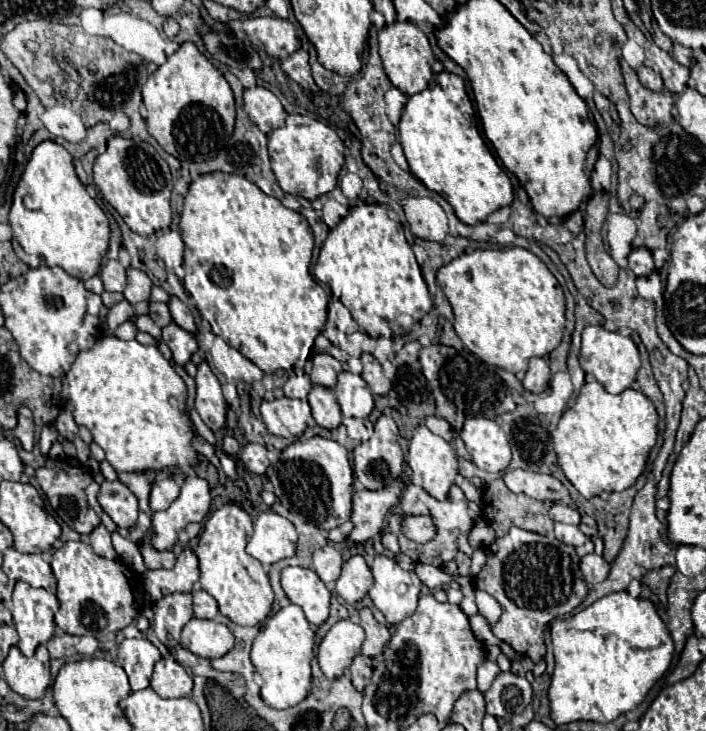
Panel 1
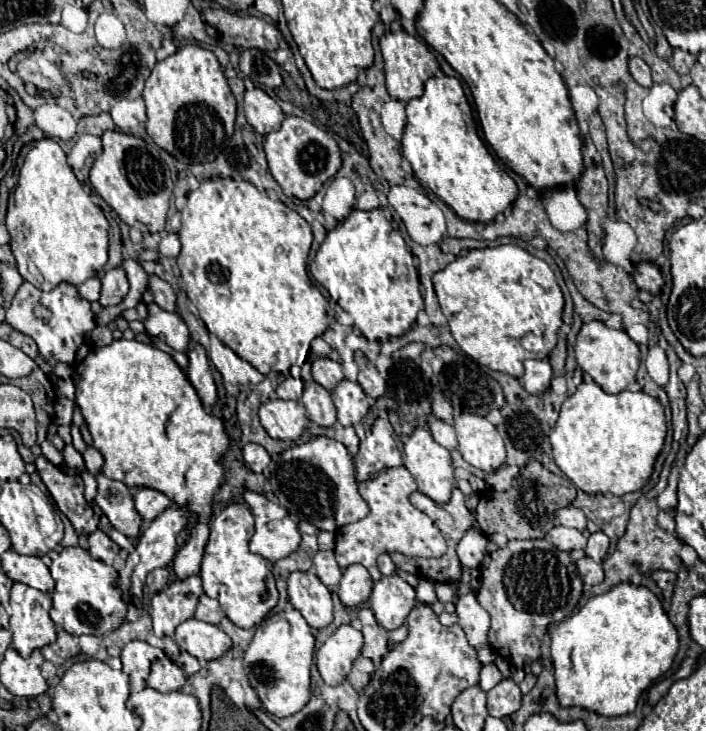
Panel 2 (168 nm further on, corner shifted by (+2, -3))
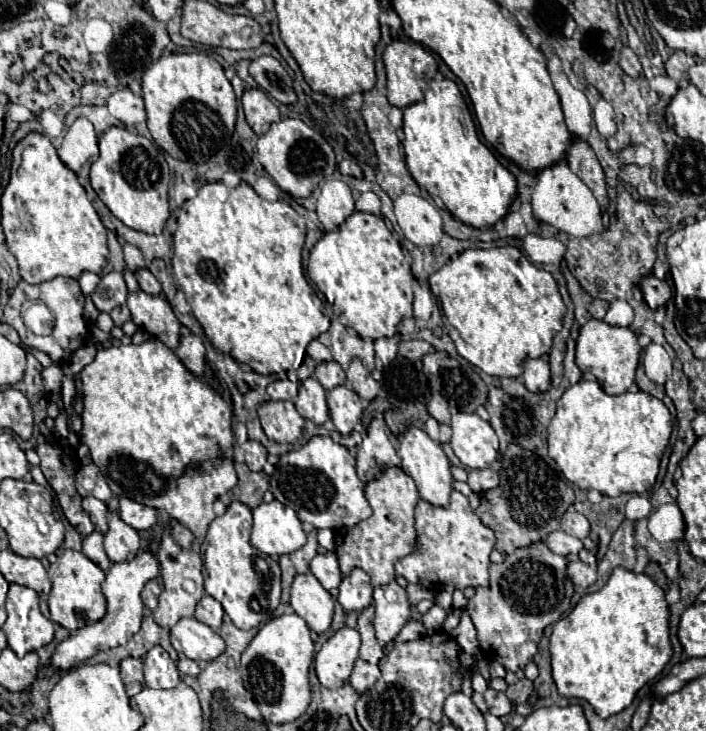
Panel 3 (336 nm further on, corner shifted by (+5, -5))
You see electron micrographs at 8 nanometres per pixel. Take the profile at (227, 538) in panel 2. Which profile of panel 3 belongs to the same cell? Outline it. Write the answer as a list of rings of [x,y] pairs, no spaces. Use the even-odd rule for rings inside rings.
[[[233,501],[227,511],[221,517],[215,517],[215,521],[209,525],[209,531],[201,545],[205,591],[223,605],[225,613],[239,629],[253,629],[269,621],[281,597],[279,565],[269,555],[251,547],[251,525],[251,509],[239,501]]]

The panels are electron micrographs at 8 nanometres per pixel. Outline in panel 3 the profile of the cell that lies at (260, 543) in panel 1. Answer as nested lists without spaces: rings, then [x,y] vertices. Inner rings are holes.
[[[279,501],[261,503],[255,507],[253,519],[255,523],[251,531],[251,545],[265,555],[279,557],[293,553],[307,543],[295,511],[281,505]]]

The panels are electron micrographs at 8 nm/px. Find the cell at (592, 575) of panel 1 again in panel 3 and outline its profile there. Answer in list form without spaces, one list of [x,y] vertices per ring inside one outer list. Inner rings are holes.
[[[569,563],[567,565],[567,575],[575,585],[587,589],[589,585],[593,585],[597,581],[597,568],[586,563]]]

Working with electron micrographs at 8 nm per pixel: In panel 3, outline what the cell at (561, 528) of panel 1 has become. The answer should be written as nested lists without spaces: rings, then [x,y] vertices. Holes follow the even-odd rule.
[[[553,531],[549,533],[549,537],[545,539],[545,545],[557,553],[557,555],[569,555],[569,553],[579,553],[583,549],[583,543],[581,539],[565,533],[565,531]]]

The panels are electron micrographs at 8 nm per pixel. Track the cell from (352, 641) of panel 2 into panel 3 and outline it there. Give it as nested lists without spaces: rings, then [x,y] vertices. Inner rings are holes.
[[[343,627],[329,641],[323,643],[315,655],[315,673],[323,687],[339,689],[351,675],[353,663],[359,657],[359,633],[357,629]]]

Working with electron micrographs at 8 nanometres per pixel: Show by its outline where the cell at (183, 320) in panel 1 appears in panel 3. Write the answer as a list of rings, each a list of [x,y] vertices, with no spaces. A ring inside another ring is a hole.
[[[139,269],[137,273],[135,273],[135,277],[137,277],[137,281],[139,281],[139,287],[141,287],[141,291],[145,291],[145,293],[149,293],[149,295],[153,295],[153,297],[159,297],[161,295],[161,283],[155,279],[155,275],[151,273],[151,271],[147,271],[147,269]]]

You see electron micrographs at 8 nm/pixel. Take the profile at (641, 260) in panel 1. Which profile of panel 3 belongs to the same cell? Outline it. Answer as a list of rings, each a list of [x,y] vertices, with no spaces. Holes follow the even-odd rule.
[[[645,275],[643,281],[641,281],[641,291],[643,291],[643,297],[647,301],[647,305],[655,311],[659,305],[665,305],[667,299],[671,297],[671,287],[657,279],[655,275]]]

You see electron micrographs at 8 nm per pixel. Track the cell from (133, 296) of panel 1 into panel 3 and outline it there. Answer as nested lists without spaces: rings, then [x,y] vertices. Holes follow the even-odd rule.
[[[125,243],[125,245],[123,245],[123,255],[125,255],[127,269],[129,269],[131,273],[135,273],[135,271],[139,271],[139,269],[143,269],[143,267],[145,267],[143,255],[141,255],[141,251],[139,251],[137,247],[133,247],[133,245]]]

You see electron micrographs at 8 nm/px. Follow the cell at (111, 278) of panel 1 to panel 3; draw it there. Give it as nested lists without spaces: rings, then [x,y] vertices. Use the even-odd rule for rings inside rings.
[[[107,273],[101,277],[101,283],[93,291],[91,299],[99,311],[109,313],[113,307],[123,305],[127,301],[127,285],[123,279],[123,273]]]

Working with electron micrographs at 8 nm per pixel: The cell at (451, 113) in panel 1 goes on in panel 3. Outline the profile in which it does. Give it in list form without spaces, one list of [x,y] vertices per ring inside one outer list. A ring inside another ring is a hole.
[[[437,77],[429,81],[425,89],[425,99],[417,101],[403,109],[403,147],[405,147],[405,163],[413,179],[419,187],[423,187],[431,197],[439,197],[443,205],[465,225],[469,227],[485,227],[495,225],[509,211],[511,201],[517,195],[515,177],[495,159],[495,155],[479,141],[476,126],[469,109],[455,81]]]

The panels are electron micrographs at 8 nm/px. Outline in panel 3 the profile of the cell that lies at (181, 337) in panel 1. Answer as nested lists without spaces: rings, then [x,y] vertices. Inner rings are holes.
[[[143,291],[131,293],[127,299],[127,305],[133,315],[133,323],[153,337],[157,337],[161,343],[165,343],[169,349],[175,349],[179,345],[181,337],[181,323],[175,317],[171,305],[163,297],[149,297]]]

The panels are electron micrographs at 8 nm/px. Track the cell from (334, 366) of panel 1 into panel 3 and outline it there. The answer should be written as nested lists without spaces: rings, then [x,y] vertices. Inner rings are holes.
[[[325,361],[325,363],[319,363],[319,365],[317,365],[317,369],[315,369],[315,379],[329,391],[329,389],[345,383],[345,371],[341,369],[339,363],[335,363],[335,361]]]

